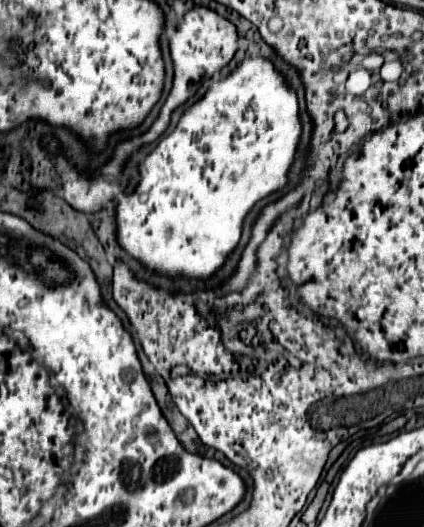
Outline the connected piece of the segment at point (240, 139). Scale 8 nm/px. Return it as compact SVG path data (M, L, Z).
M244 58L238 64L238 68L232 72L232 76L228 76L226 80L214 82L200 102L196 102L196 104L187 108L178 122L178 128L172 134L163 137L155 148L146 155L139 169L140 182L138 182L136 190L118 200L116 222L118 222L118 242L120 242L120 246L128 254L138 258L146 268L156 270L158 274L170 274L170 276L184 274L188 278L208 278L208 276L212 276L224 264L226 256L236 248L236 244L240 240L240 232L242 232L242 222L244 222L246 214L250 212L250 208L254 206L254 202L258 202L260 198L268 196L270 192L274 192L274 190L278 190L286 184L286 172L289 171L292 160L294 160L301 133L302 125L300 118L298 118L298 100L296 100L296 94L286 86L284 76L278 74L274 70L272 62L268 62L264 58Z

